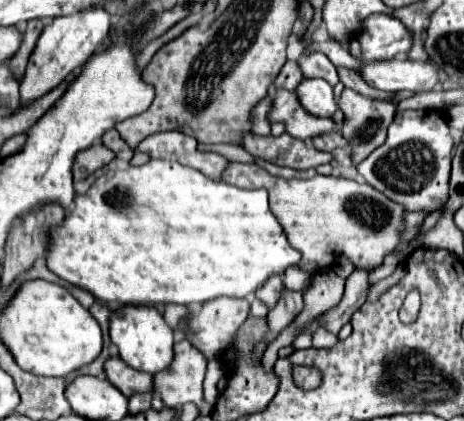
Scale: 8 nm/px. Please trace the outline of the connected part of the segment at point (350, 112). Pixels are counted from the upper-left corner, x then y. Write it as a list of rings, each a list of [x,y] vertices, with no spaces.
[[[351,88],[343,90],[339,108],[347,118],[343,124],[343,136],[353,148],[353,164],[359,164],[385,142],[387,128],[395,118],[397,108],[391,102],[377,102],[373,98],[361,96]]]

